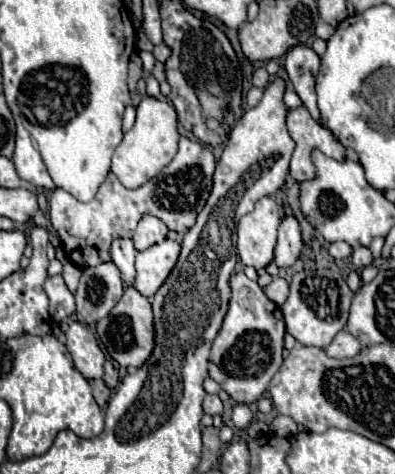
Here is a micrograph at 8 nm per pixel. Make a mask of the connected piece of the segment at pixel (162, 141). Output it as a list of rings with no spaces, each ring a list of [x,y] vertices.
[[[144,97],[136,107],[136,123],[134,127],[124,133],[122,143],[116,147],[112,157],[112,173],[120,179],[126,189],[138,189],[154,175],[158,175],[176,155],[178,151],[178,129],[176,129],[176,111],[170,103]]]

